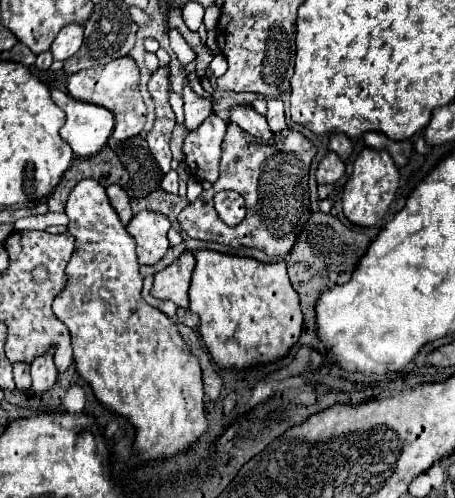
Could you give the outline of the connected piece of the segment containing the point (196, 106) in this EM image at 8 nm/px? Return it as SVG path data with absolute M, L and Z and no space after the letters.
M187 82L183 90L183 100L185 100L185 126L189 130L195 130L209 114L213 114L213 102L209 98L201 98L195 92L191 92Z

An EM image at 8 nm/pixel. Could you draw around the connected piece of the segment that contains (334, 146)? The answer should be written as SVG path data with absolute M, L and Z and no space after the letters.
M333 134L329 140L329 150L333 150L341 160L347 160L353 152L353 144L345 134Z

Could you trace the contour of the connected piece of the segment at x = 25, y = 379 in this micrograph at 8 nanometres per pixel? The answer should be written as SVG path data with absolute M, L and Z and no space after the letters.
M15 362L13 364L13 378L19 390L29 390L31 388L31 376L29 376L29 364L27 362Z

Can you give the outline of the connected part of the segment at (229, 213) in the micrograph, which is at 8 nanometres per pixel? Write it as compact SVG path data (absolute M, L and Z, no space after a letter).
M243 202L243 210L217 210L217 214L227 226L237 226L245 218L245 202Z

